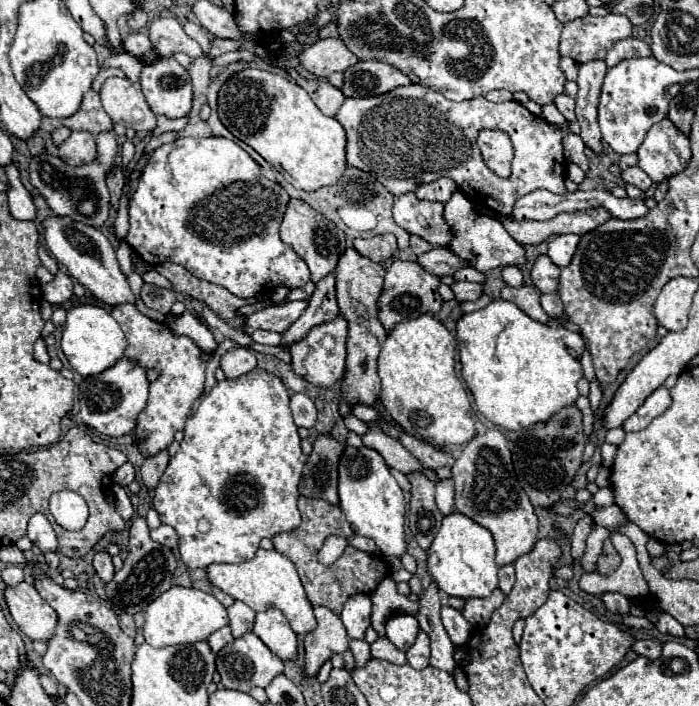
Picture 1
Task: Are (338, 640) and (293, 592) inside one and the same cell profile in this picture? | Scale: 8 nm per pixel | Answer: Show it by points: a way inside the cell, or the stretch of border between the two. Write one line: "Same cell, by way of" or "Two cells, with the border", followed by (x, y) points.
Two cells, with the border (306, 635), (309, 632), (315, 630), (315, 628), (317, 627), (317, 619), (314, 615), (314, 607)

